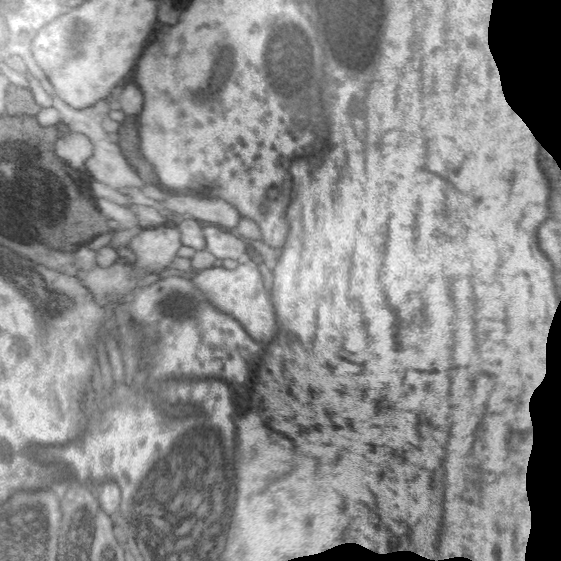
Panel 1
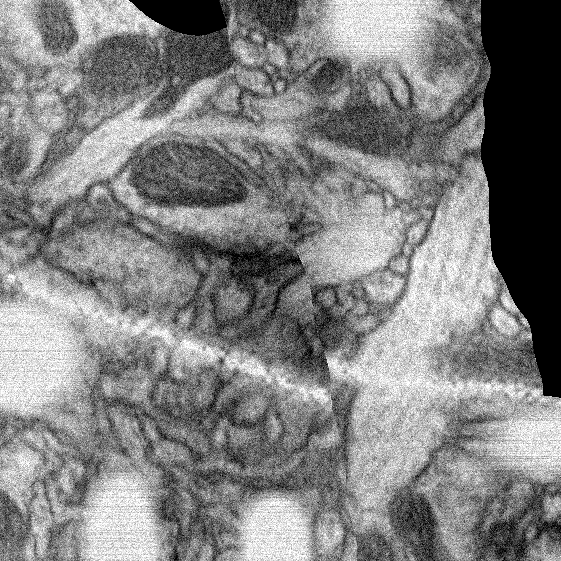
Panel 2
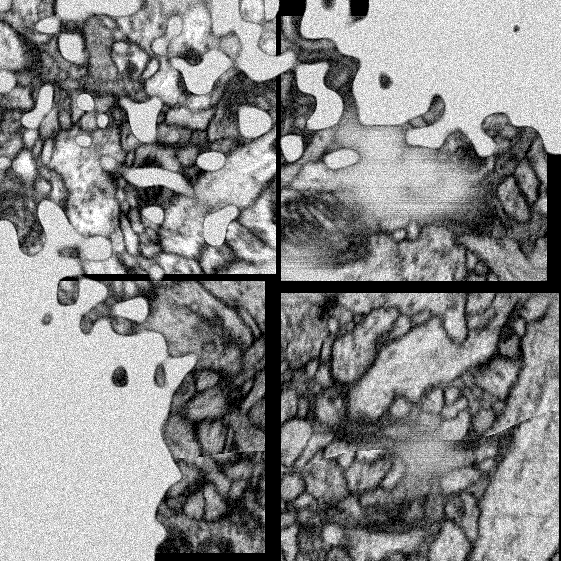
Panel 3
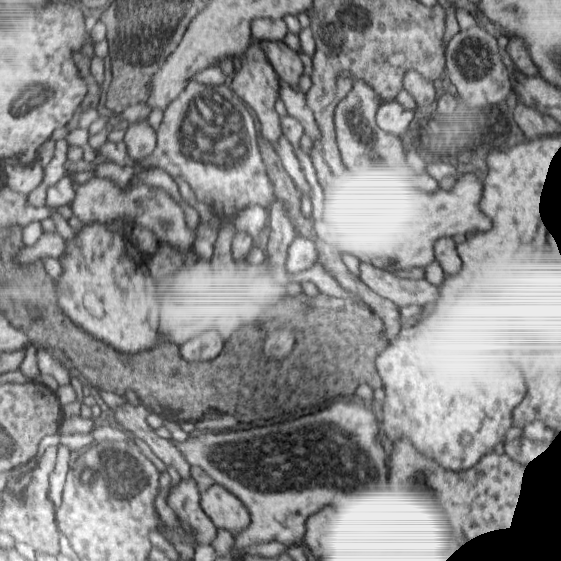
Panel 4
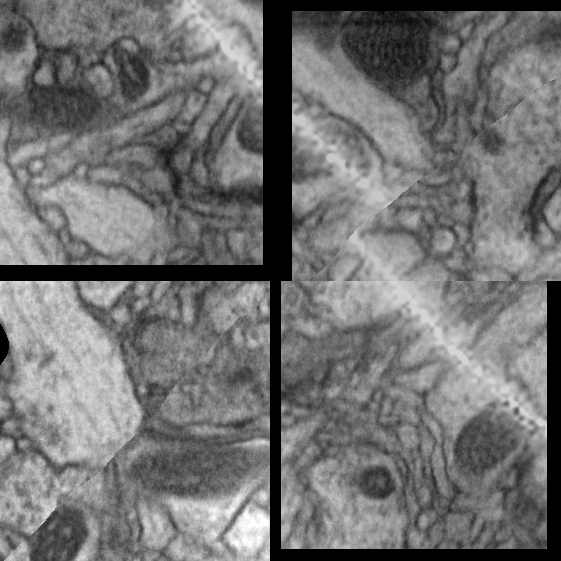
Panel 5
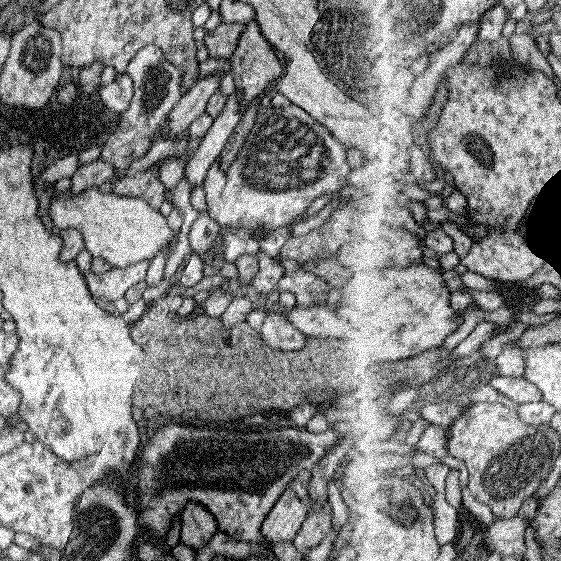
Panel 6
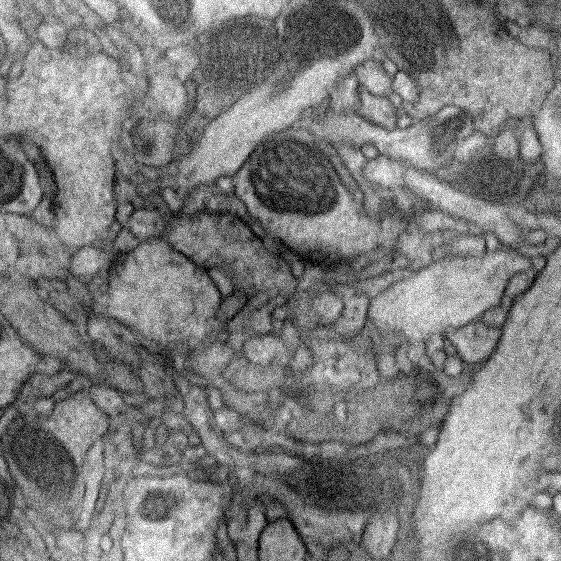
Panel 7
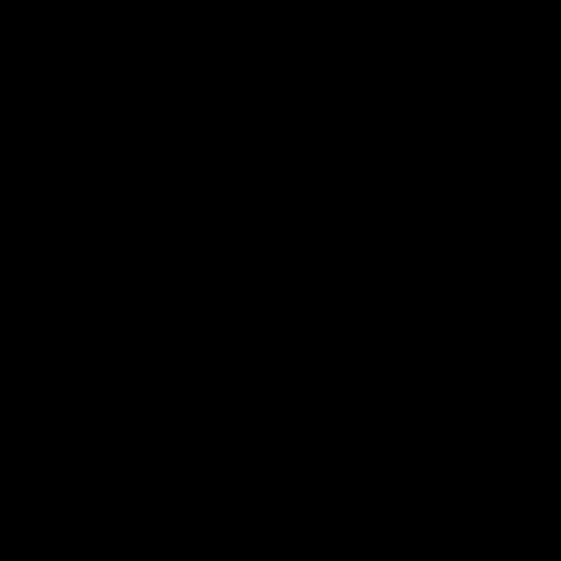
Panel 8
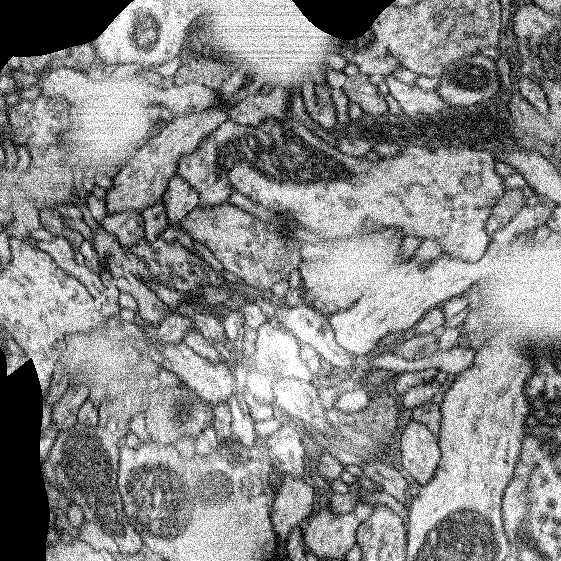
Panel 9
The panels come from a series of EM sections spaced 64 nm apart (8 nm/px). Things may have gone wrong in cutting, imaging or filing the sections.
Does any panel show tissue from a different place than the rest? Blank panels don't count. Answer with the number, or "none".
1

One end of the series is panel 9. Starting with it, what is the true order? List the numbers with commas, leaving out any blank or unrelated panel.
9, 3, 2, 7, 5, 6, 4

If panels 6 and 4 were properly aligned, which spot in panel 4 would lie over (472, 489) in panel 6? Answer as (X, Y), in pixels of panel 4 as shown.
(27, 456)

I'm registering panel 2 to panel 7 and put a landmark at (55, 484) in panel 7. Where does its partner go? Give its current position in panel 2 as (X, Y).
(5, 537)

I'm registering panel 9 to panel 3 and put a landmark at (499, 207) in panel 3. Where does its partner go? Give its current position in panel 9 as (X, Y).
(514, 122)

